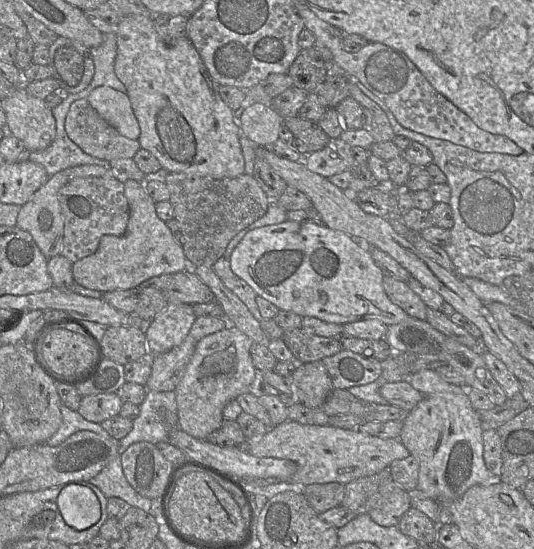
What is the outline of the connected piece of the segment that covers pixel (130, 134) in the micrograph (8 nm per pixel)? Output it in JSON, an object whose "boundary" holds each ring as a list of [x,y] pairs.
{"boundary":[[[99,86],[89,94],[87,100],[121,135],[132,140],[139,139],[140,126],[127,94],[109,86]]]}

